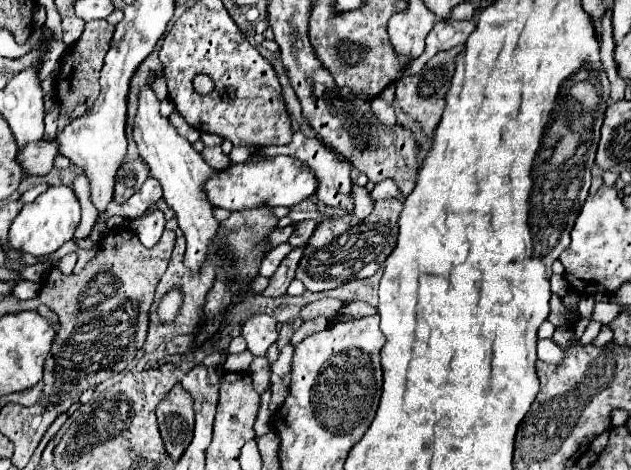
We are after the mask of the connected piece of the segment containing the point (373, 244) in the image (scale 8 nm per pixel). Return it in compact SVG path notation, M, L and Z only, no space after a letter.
M378 200L374 202L372 214L364 220L358 220L352 214L344 214L340 218L330 218L318 224L308 246L304 248L296 278L304 282L306 290L324 292L338 288L350 280L374 276L380 264L396 246L398 216L402 212L402 206L404 204L400 200Z

